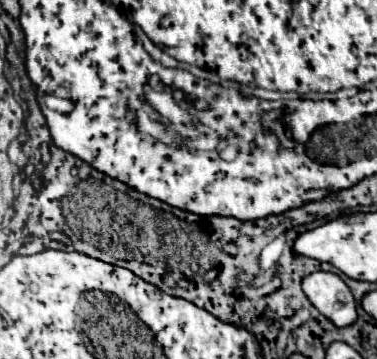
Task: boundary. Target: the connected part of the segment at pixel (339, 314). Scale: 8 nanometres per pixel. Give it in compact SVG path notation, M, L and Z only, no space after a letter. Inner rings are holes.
M313 272L301 282L309 302L335 326L345 328L357 320L355 300L347 284L333 272Z

